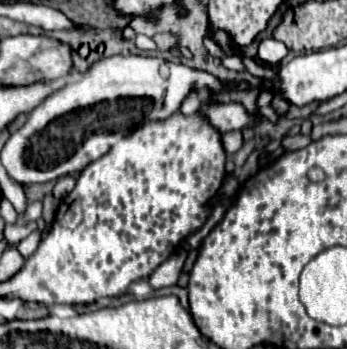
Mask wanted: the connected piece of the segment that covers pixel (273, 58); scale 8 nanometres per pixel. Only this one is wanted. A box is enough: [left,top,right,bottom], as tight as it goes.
[258,40,288,66]

